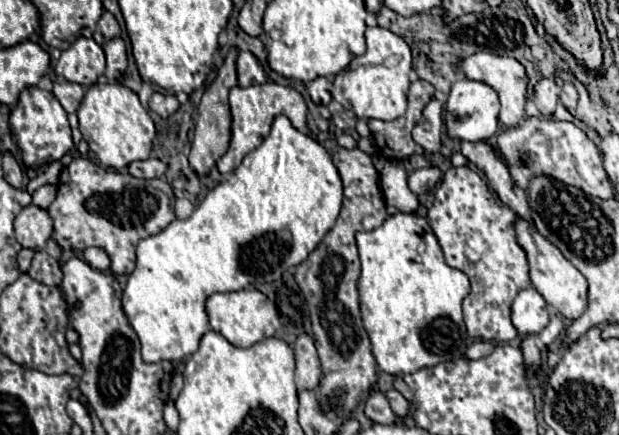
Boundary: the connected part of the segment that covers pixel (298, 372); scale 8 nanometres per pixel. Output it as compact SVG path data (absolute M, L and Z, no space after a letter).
M301 334L295 344L295 384L297 390L305 390L305 388L315 388L321 380L321 362L313 344L313 338L309 334Z

